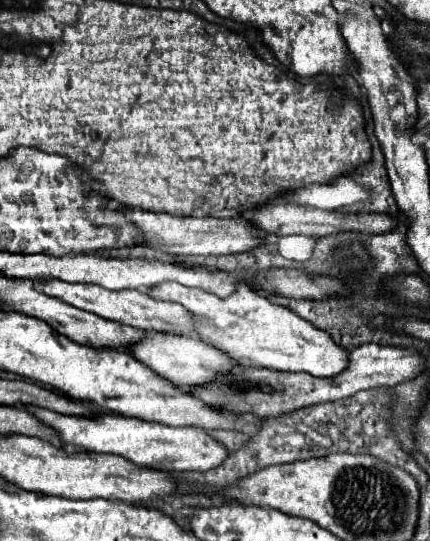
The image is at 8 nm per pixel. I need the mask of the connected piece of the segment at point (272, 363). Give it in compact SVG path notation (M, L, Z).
M159 283L147 289L149 295L161 301L175 301L183 305L193 317L199 331L199 337L213 347L219 347L233 359L251 367L267 367L273 371L289 373L309 373L313 377L335 377L347 367L349 351L339 347L325 331L317 329L313 323L301 319L291 309L271 303L267 297L261 297L251 287L243 283L237 285L237 291L225 299L195 287L185 287L179 283Z

